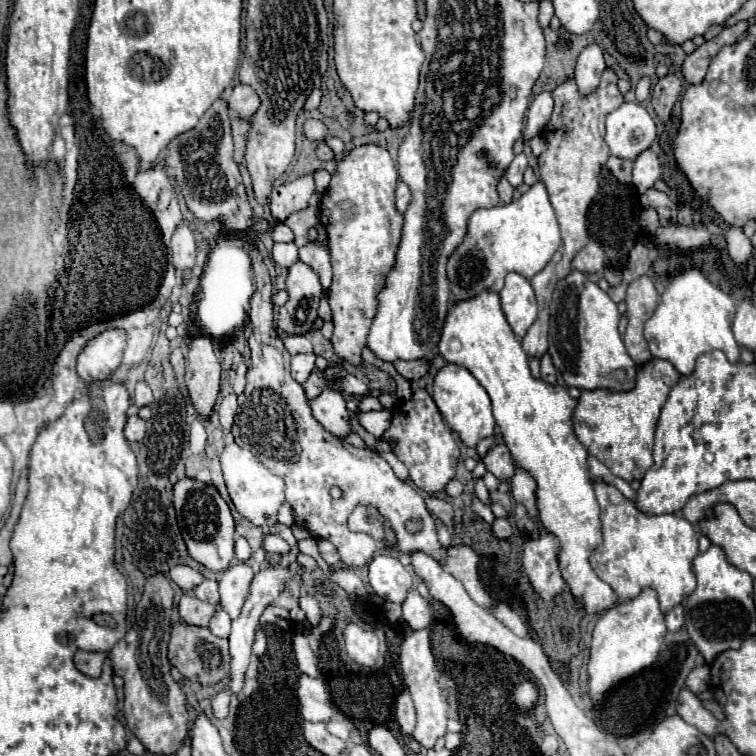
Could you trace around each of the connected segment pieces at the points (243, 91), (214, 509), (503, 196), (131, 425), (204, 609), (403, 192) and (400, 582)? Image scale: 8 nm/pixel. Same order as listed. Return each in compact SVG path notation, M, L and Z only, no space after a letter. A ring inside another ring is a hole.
M236 84L232 88L232 94L228 96L226 104L228 104L228 110L234 112L236 116L240 116L244 120L250 120L254 116L254 112L258 110L258 106L260 106L260 98L250 86Z
M184 476L174 486L174 508L190 556L214 572L226 570L234 558L234 518L218 490L196 478Z
M502 174L500 180L498 180L498 196L500 196L500 204L508 204L508 202L512 200L512 192L514 192L512 184L510 184L510 182L506 180L506 176Z
M130 414L128 422L126 422L126 428L124 428L124 434L130 442L142 440L144 434L146 434L146 422L138 414Z
M186 594L178 602L180 620L184 624L192 624L192 626L208 626L214 610L216 610L214 604L202 602L202 600L198 600L194 596L186 596ZM180 608L182 608L182 612L180 612Z
M398 180L398 186L396 186L396 208L398 208L400 212L406 212L411 198L412 194L410 188L408 188L402 180Z
M376 554L372 558L372 562L368 564L368 580L370 580L372 590L380 598L384 598L386 602L402 604L404 598L406 598L406 592L412 588L412 574L410 574L410 570L406 566L402 566L402 562L396 556L390 556L390 554Z

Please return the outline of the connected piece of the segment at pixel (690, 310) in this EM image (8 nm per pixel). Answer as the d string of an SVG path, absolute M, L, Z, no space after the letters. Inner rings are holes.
M692 268L672 278L662 294L660 306L646 322L644 336L650 344L650 352L654 358L670 360L682 376L688 376L694 370L696 358L712 350L722 350L730 362L738 362L740 346L736 344L730 328L734 312L734 300L726 292L710 284L698 268Z

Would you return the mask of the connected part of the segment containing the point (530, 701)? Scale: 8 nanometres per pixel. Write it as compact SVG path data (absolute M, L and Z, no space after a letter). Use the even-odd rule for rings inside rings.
M524 680L524 682L520 682L516 686L516 692L512 696L512 702L516 702L516 706L520 710L530 710L536 704L536 698L538 698L536 684L532 684L530 680Z

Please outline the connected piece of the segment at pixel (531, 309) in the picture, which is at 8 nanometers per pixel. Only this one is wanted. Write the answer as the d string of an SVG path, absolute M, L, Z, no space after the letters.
M514 272L508 274L504 288L500 292L500 304L510 328L518 338L522 338L536 320L536 312L538 312L530 282L520 274Z

